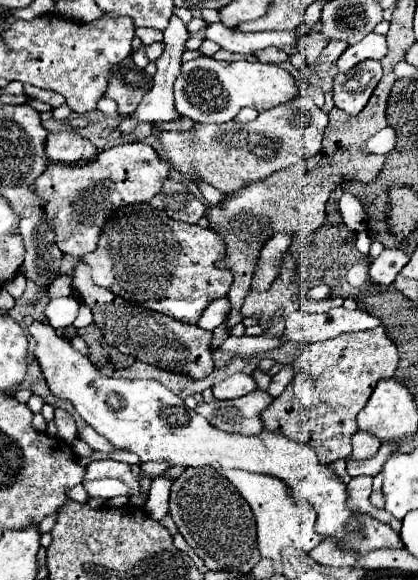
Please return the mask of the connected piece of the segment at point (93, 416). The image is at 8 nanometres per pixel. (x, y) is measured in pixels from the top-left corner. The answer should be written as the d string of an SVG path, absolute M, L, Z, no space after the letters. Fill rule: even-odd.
M34 321L28 327L36 341L34 357L40 371L52 391L52 395L70 401L76 413L104 435L118 449L136 453L142 463L146 461L170 461L186 467L202 467L218 463L224 469L244 469L254 473L272 473L292 485L292 493L312 501L316 505L318 521L316 533L324 539L334 537L340 549L356 553L356 559L364 557L374 549L402 549L398 531L390 525L346 505L348 493L346 483L328 467L316 459L316 453L308 445L300 445L280 433L262 431L252 437L236 437L220 433L220 429L208 425L204 417L190 411L180 397L156 381L130 381L120 377L104 377L86 355L76 351L70 341L58 337L52 327ZM350 519L356 519L356 527L350 529Z

